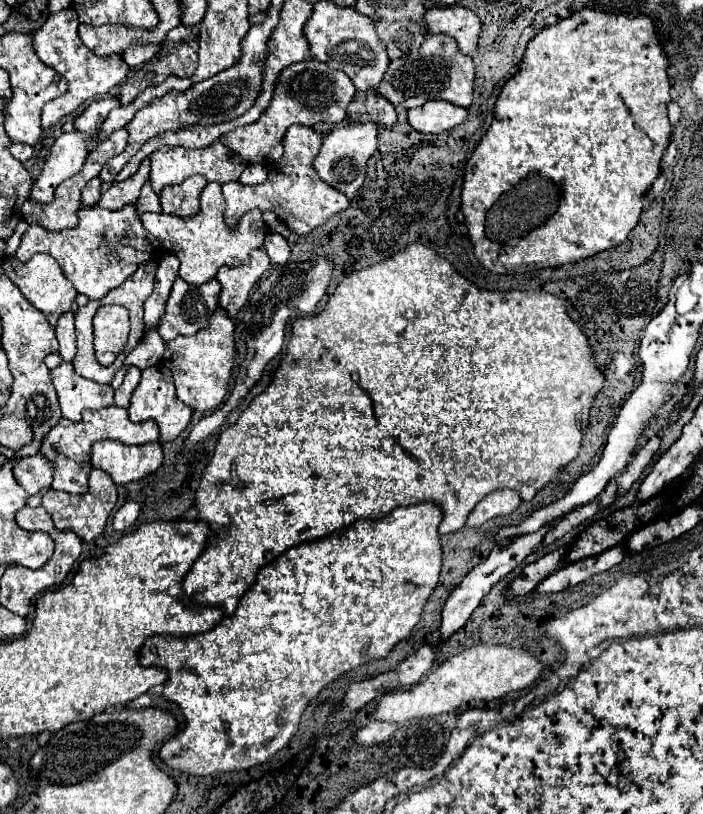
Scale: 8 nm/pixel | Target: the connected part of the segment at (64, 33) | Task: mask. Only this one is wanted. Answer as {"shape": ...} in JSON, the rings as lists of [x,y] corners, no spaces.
{"shape":[[[65,8],[61,12],[57,12],[57,14],[51,14],[49,22],[43,24],[33,34],[33,48],[35,48],[37,56],[47,66],[51,66],[57,74],[63,74],[63,78],[67,78],[67,82],[69,82],[69,90],[63,96],[59,96],[59,98],[55,98],[55,100],[51,100],[51,102],[45,104],[43,114],[41,114],[43,116],[43,122],[41,122],[43,128],[51,128],[63,116],[75,112],[85,100],[107,94],[113,86],[125,82],[125,78],[127,78],[129,66],[125,64],[125,60],[119,54],[109,54],[109,56],[97,56],[97,54],[93,54],[79,40],[77,26],[79,26],[77,12],[73,8]]]}

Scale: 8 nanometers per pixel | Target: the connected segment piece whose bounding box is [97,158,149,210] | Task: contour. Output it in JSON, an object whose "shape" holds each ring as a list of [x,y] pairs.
{"shape":[[[149,158],[143,160],[143,164],[135,176],[123,180],[123,182],[115,182],[111,188],[107,188],[97,206],[107,208],[107,210],[121,210],[127,204],[137,202],[139,192],[147,178],[149,178]]]}

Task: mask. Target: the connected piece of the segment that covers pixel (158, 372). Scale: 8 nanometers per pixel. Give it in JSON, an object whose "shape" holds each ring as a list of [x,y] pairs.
{"shape":[[[157,364],[157,366],[143,370],[143,378],[141,378],[139,386],[133,390],[133,396],[131,396],[129,420],[133,420],[133,422],[155,420],[157,426],[159,426],[159,432],[161,432],[161,442],[171,442],[187,428],[191,414],[193,414],[193,410],[189,406],[185,406],[175,394],[173,376],[171,376],[169,368],[165,368],[163,364]]]}

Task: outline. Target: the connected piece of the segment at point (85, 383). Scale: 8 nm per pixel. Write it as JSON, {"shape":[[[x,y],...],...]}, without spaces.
{"shape":[[[63,362],[53,368],[51,382],[57,390],[63,416],[71,422],[81,420],[81,412],[85,408],[101,410],[113,404],[113,388],[75,374],[71,362]]]}

